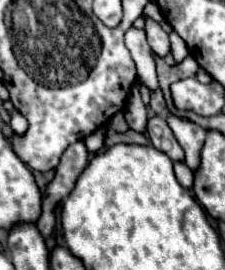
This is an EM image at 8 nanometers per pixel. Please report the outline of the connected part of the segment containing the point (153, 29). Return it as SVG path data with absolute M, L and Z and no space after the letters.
M147 20L145 24L145 32L147 32L147 40L151 50L157 56L167 56L171 52L171 44L169 44L169 34L165 34L165 30L161 30L161 26L153 20Z

